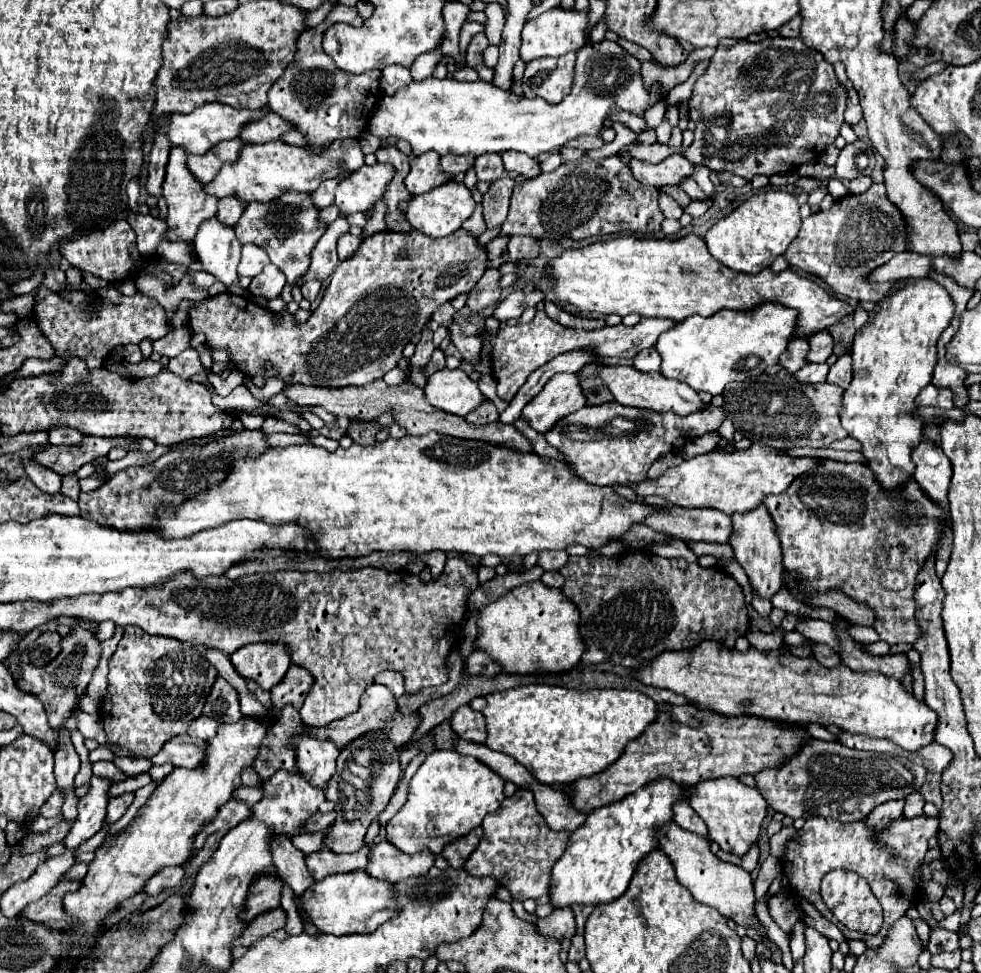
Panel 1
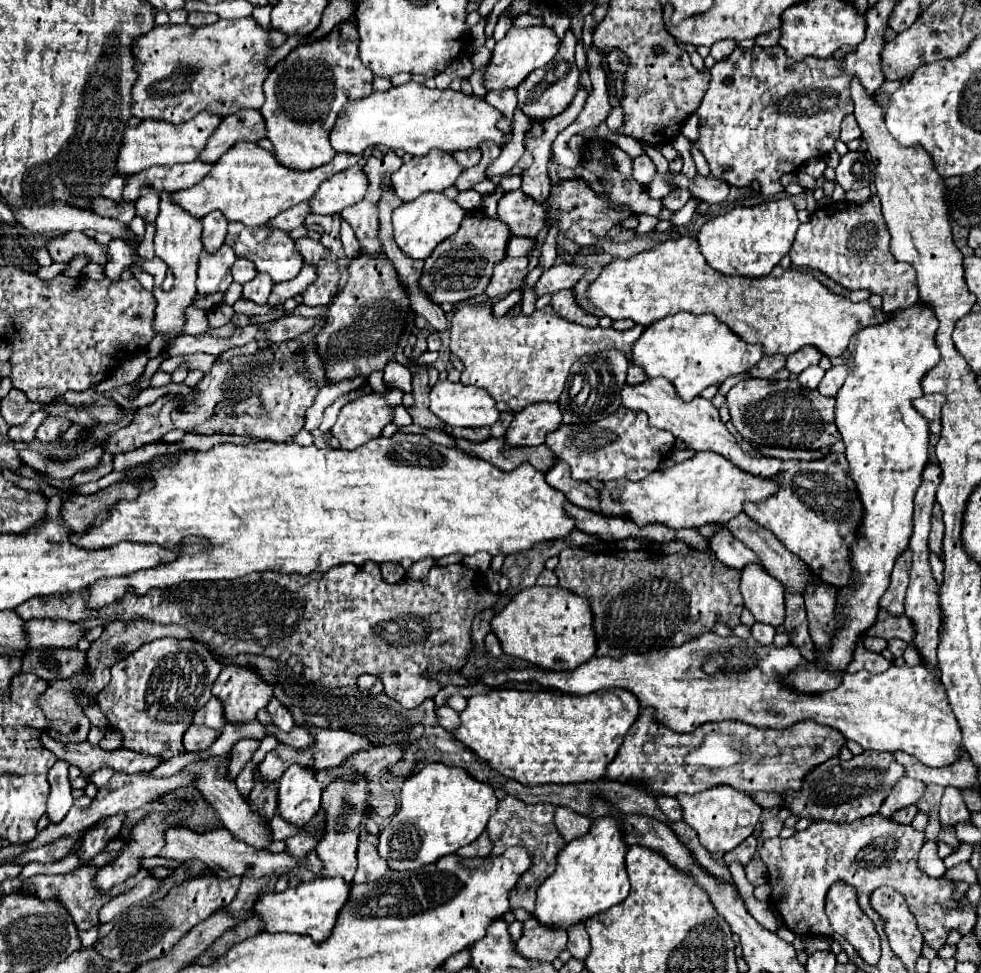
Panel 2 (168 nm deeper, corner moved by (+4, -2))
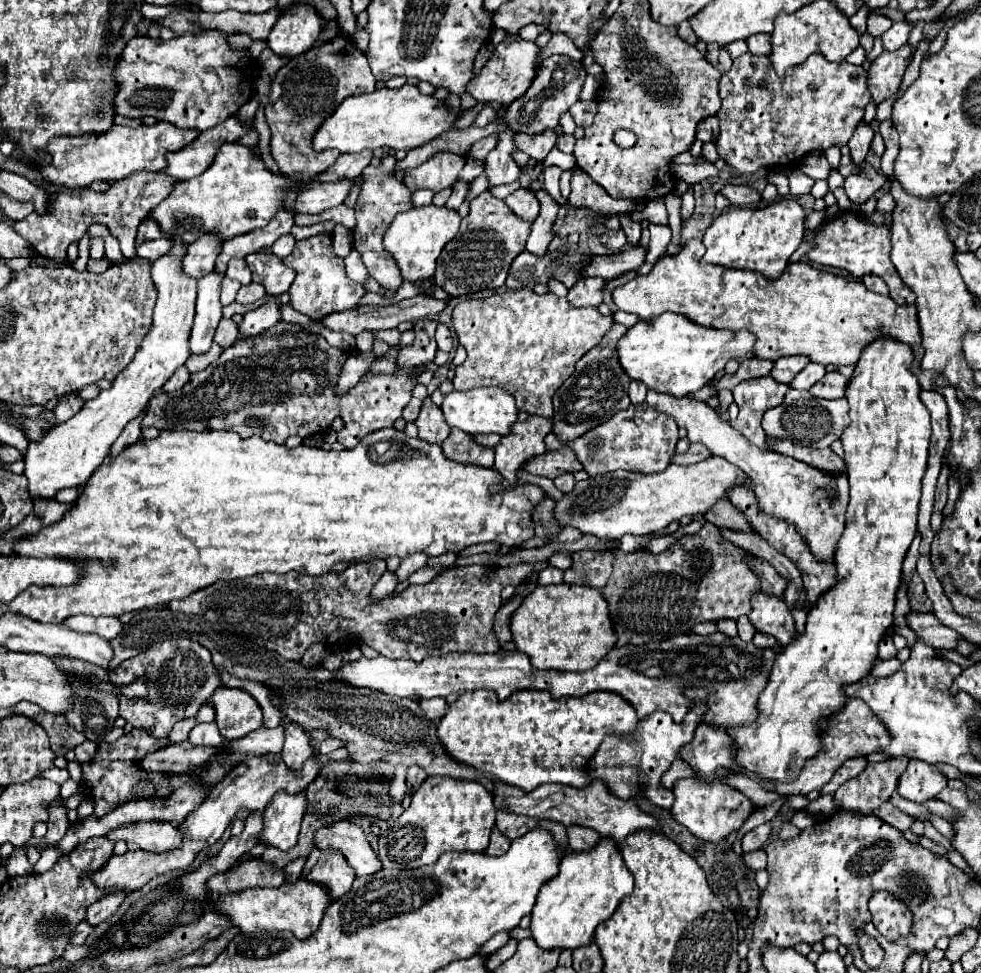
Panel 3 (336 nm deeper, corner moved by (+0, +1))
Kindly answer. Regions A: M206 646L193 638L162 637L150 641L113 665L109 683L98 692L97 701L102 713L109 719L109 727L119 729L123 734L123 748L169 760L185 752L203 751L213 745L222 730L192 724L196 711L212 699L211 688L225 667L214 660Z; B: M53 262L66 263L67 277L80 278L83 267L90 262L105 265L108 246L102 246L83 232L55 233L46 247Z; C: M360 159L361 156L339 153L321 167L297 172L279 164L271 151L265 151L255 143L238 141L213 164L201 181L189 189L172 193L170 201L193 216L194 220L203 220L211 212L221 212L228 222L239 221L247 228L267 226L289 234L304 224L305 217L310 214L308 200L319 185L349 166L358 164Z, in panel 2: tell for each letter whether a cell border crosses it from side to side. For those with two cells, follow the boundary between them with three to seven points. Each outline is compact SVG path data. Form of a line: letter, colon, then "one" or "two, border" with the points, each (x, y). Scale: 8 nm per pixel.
A: two, border (192, 724), (182, 734), (182, 744), (185, 751)
B: two, border (90, 261), (84, 254), (79, 253), (68, 264)
C: two, border (307, 201), (303, 200), (290, 206), (270, 219), (267, 225)

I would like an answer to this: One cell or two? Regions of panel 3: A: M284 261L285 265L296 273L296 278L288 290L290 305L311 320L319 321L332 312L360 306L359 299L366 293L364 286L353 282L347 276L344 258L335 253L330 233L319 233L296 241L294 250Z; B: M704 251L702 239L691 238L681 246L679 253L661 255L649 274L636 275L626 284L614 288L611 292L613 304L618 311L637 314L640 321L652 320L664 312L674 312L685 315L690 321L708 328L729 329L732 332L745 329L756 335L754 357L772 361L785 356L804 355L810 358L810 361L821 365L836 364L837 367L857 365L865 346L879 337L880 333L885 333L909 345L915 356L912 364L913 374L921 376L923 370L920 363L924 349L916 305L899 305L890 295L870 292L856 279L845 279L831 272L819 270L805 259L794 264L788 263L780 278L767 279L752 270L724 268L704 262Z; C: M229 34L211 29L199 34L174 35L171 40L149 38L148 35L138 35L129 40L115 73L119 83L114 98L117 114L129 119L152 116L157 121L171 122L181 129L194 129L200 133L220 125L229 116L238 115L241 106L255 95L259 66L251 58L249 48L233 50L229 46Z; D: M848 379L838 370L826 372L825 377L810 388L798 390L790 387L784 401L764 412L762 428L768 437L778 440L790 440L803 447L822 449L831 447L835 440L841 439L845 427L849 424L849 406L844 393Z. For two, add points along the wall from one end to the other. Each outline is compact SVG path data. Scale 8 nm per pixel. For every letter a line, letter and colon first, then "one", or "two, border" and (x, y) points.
A: one
B: one
C: one
D: two, border (807, 391), (814, 396), (827, 399), (843, 397)

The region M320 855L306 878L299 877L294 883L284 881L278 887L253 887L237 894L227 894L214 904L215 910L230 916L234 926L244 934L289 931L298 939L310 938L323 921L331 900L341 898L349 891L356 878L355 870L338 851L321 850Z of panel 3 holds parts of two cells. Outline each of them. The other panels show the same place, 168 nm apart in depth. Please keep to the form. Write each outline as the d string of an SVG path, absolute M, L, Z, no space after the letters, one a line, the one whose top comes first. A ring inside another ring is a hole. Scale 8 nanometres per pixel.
M321 850L320 855L317 864L313 866L306 878L314 884L322 885L331 900L341 898L355 881L355 870L338 851Z
M299 877L297 882L284 881L284 884L278 887L253 887L237 894L227 894L222 896L214 907L219 913L230 916L234 926L239 927L244 934L289 931L298 939L306 939L315 934L330 903L331 897L322 885Z

